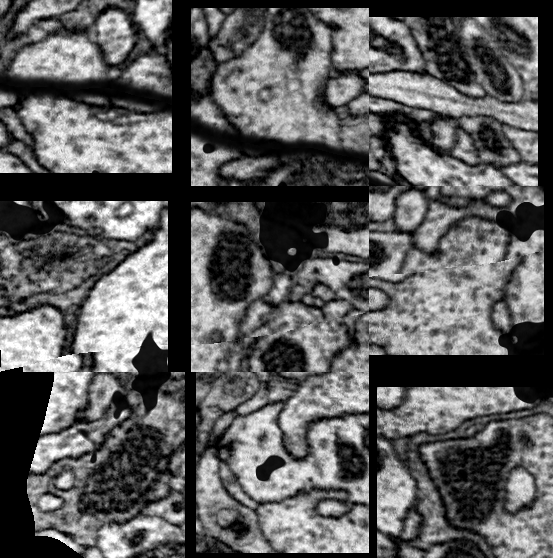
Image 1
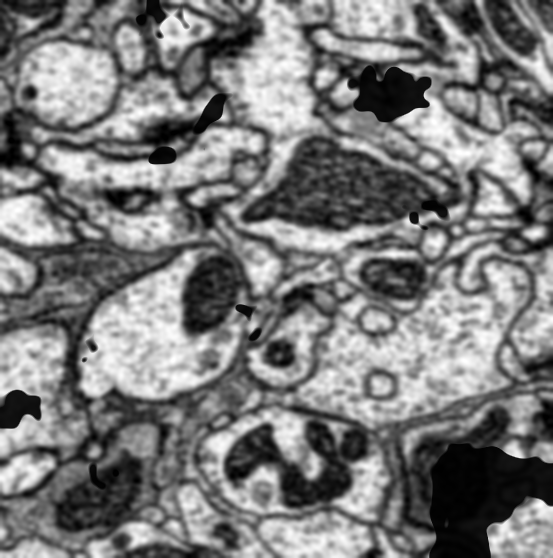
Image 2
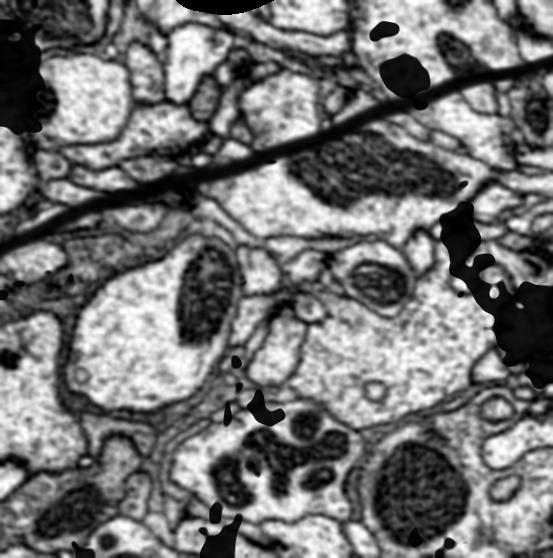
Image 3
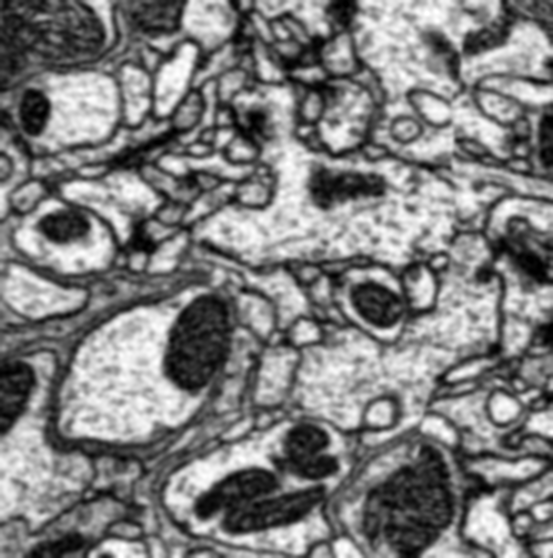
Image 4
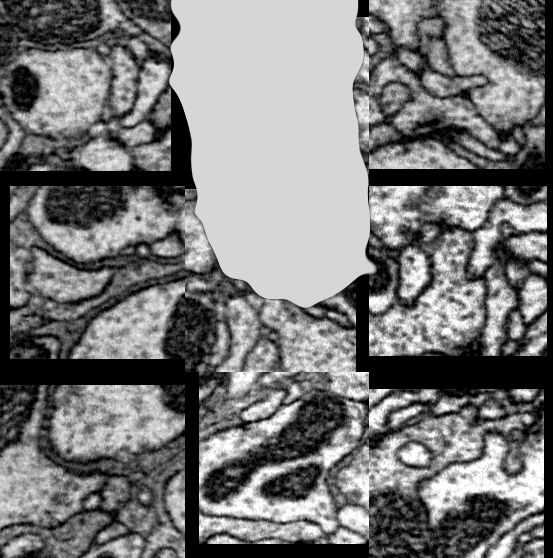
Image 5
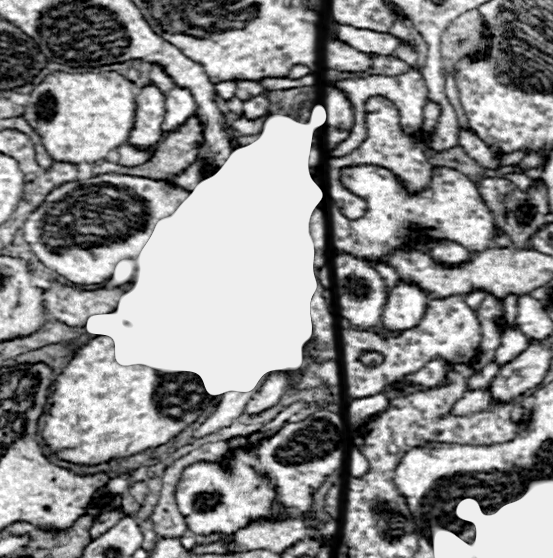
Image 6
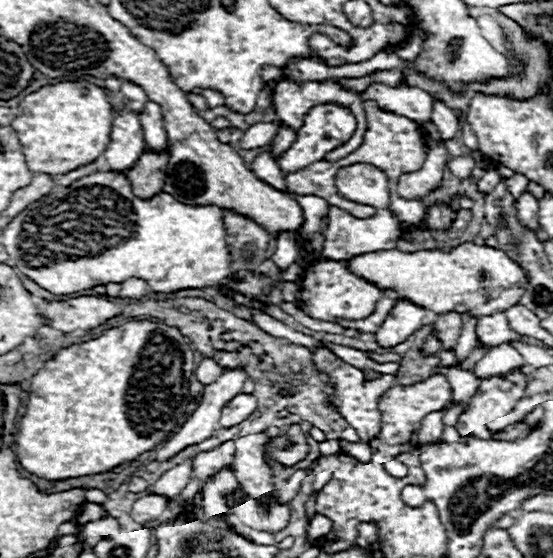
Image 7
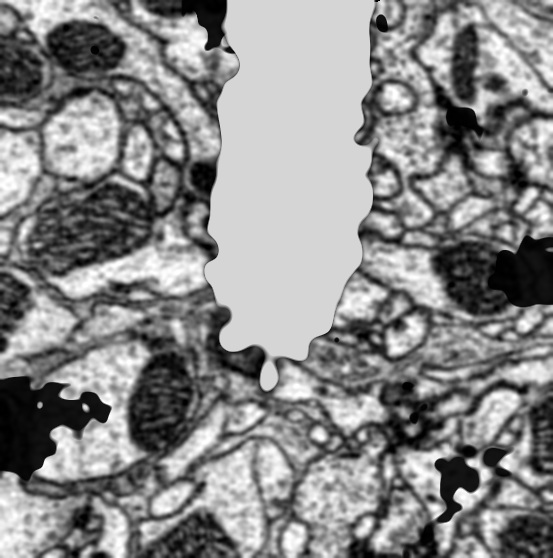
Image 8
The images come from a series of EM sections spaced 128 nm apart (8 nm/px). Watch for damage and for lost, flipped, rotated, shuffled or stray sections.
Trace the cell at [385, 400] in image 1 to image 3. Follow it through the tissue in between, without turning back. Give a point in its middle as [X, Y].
[376, 392]

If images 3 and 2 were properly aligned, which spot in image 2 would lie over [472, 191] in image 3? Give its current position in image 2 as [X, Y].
[488, 200]

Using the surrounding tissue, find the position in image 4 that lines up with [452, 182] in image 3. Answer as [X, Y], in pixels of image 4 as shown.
[462, 184]

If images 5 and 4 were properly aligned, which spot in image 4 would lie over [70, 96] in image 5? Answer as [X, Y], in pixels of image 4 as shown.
[81, 125]

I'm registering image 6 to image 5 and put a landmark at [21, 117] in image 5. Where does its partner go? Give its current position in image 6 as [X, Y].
[42, 132]

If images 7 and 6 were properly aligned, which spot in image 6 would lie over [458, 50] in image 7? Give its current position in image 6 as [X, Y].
[458, 46]

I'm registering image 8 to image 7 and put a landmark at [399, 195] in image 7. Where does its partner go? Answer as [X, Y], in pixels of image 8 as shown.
[413, 191]

